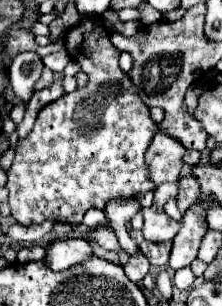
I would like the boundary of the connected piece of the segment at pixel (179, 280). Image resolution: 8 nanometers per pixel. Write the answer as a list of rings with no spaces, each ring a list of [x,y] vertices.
[[[182,268],[174,276],[174,286],[180,288],[180,290],[186,290],[186,288],[190,288],[194,284],[194,280],[196,280],[196,276],[192,274],[192,270],[190,268]]]

